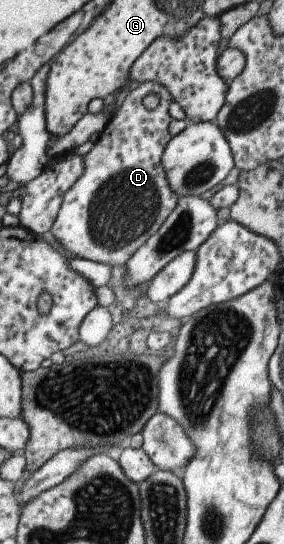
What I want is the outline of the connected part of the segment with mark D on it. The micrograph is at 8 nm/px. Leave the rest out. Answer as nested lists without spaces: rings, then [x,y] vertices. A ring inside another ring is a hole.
[[[150,81],[135,84],[124,92],[107,124],[98,133],[92,148],[83,156],[82,174],[63,194],[61,205],[50,227],[50,234],[66,252],[93,263],[122,266],[151,234],[159,230],[160,224],[176,206],[177,198],[167,185],[167,178],[160,164],[163,148],[171,137],[167,129],[171,119],[167,112],[170,101],[171,96],[166,88]],[[147,94],[158,96],[155,109],[148,110],[142,106],[142,98]]]

